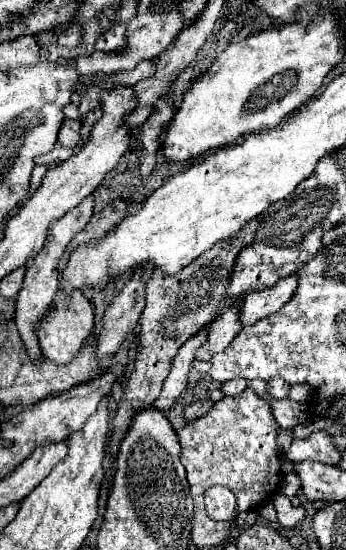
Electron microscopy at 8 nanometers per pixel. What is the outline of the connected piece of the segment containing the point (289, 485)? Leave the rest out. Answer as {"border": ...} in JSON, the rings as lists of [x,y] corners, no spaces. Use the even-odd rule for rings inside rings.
{"border":[[[289,473],[283,476],[279,491],[285,496],[292,498],[297,495],[301,488],[301,481],[295,473]]]}

